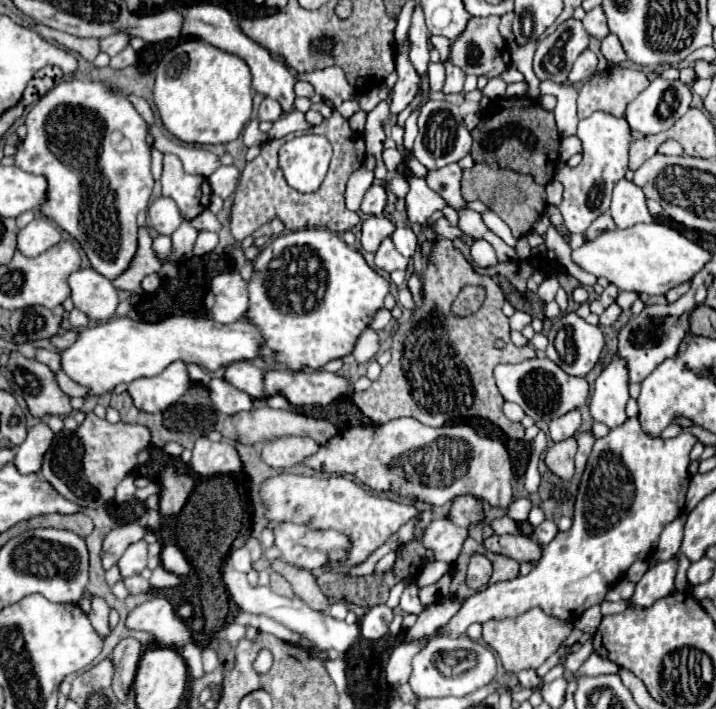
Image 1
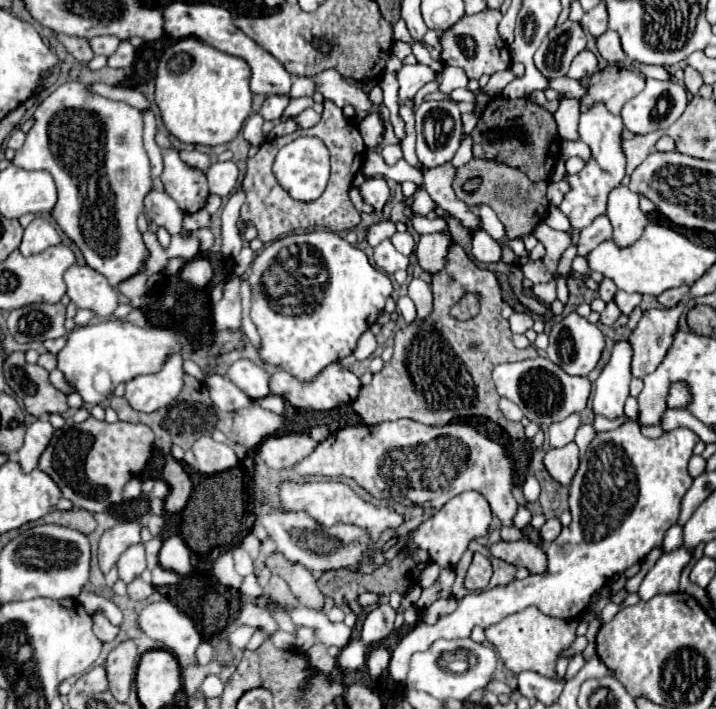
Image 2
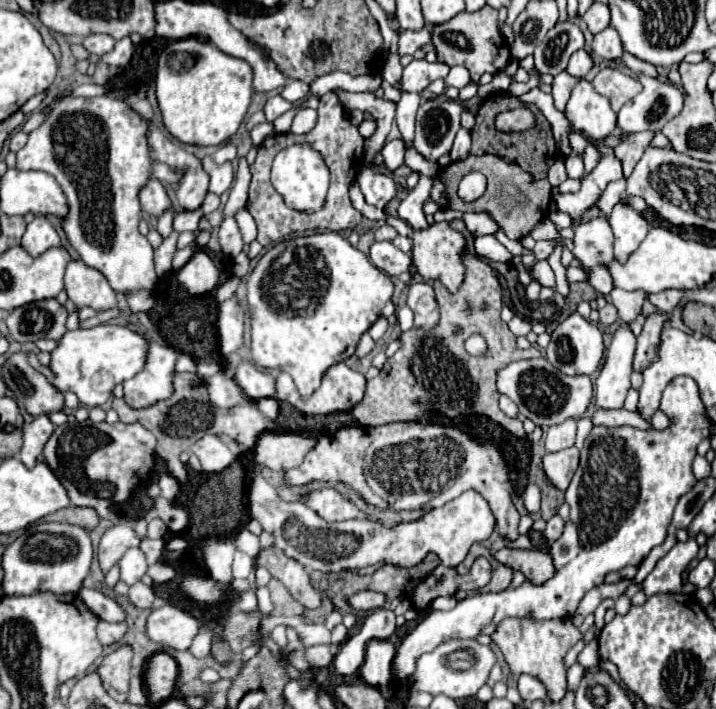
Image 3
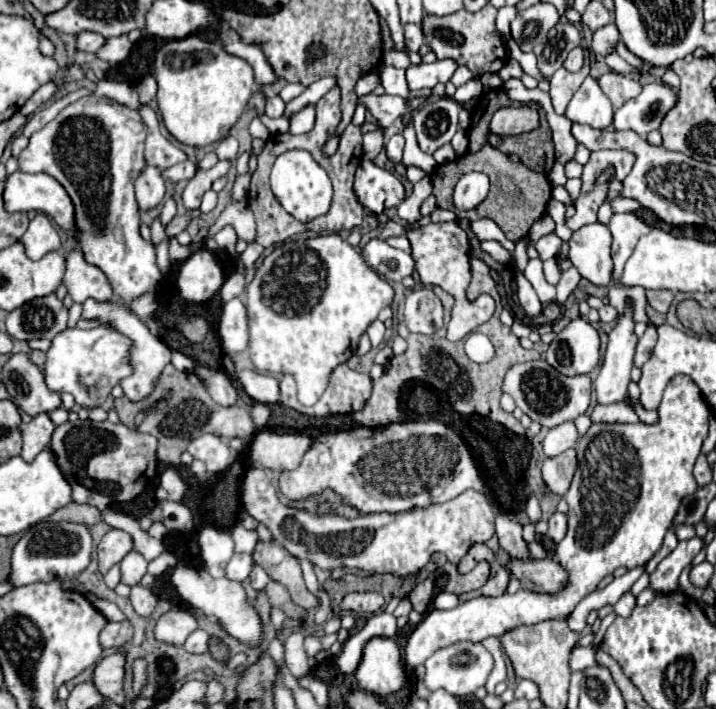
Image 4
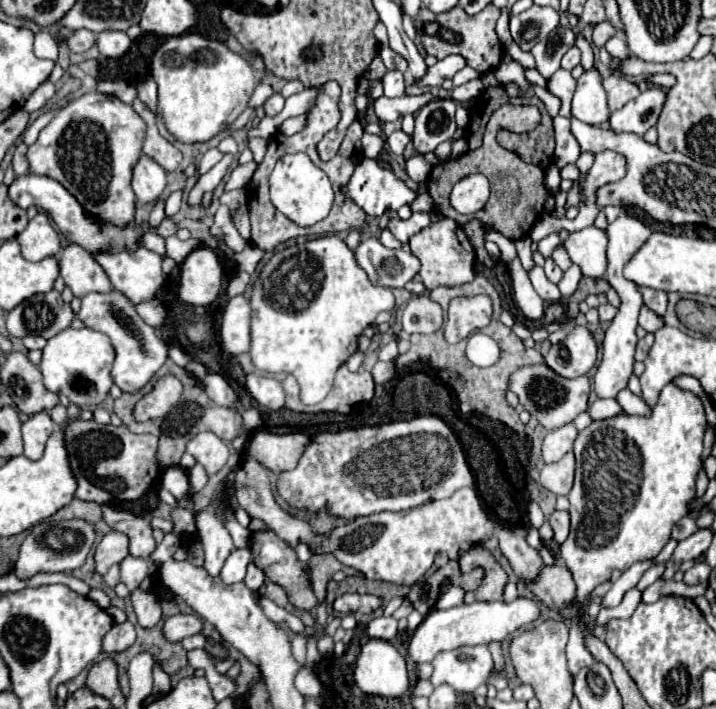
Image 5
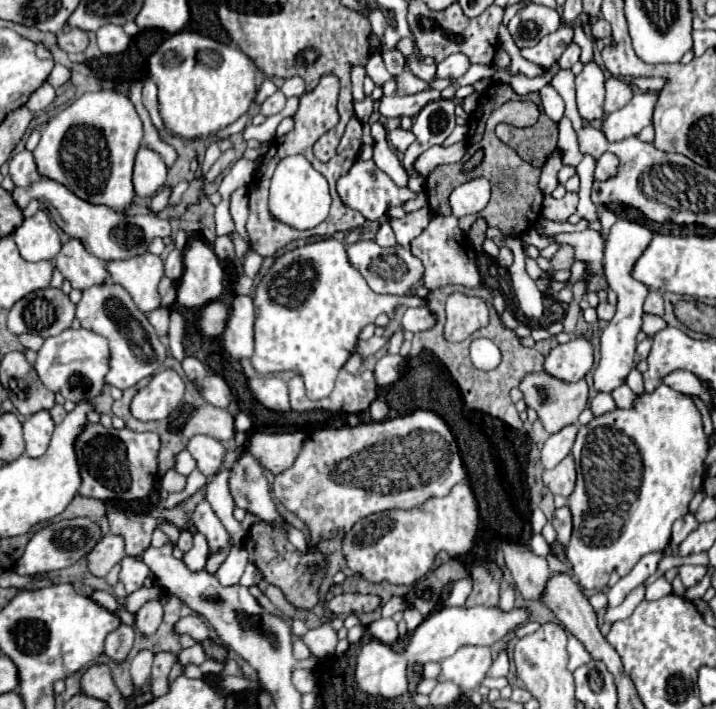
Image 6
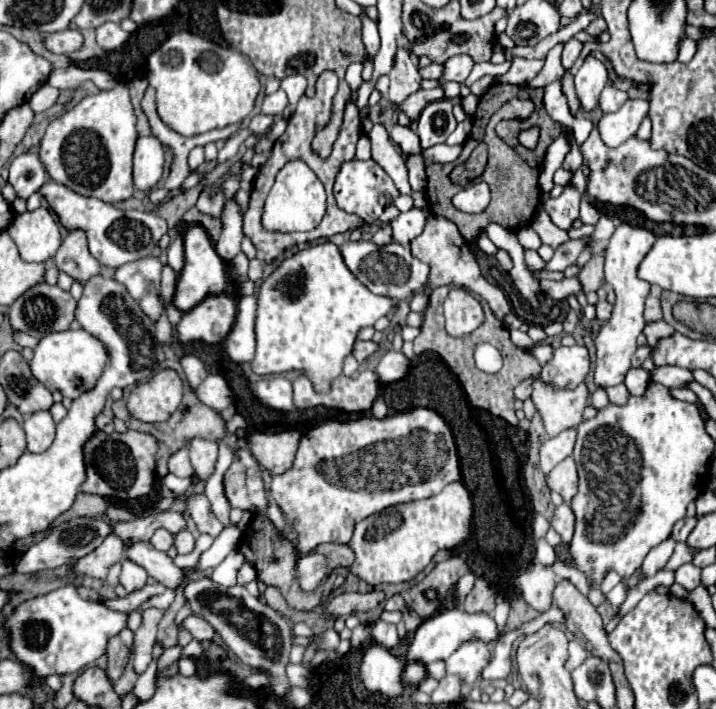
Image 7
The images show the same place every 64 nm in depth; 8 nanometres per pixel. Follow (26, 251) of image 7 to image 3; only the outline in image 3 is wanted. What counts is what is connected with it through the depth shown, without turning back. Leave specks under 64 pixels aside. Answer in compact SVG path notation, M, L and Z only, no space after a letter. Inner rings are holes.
M36 216L24 236L22 236L22 248L30 254L30 256L40 256L44 254L44 250L50 250L50 248L56 248L60 246L60 236L58 232L54 230L52 222L46 218L46 216Z

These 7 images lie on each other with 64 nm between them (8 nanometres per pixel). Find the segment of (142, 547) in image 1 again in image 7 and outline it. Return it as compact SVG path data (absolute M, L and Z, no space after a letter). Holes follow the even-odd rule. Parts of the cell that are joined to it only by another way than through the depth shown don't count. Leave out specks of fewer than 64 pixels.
M124 560L122 562L122 574L120 574L120 584L126 588L126 592L136 592L136 590L142 590L146 586L146 570L130 560Z

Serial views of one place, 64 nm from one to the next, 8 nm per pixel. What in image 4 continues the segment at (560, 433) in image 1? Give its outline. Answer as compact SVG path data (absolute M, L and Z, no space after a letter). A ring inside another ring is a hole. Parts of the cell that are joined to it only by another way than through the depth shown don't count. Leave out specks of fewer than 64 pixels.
M564 422L564 424L556 426L556 428L550 428L546 438L544 438L544 442L542 442L544 454L548 458L556 458L564 450L574 448L576 440L578 440L578 430L576 430L574 422Z

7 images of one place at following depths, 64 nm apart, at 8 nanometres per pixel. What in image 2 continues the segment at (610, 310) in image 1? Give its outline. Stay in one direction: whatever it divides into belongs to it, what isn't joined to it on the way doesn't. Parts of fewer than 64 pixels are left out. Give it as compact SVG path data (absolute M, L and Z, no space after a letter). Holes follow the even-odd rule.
M608 302L606 308L604 308L604 312L600 314L600 322L602 322L604 326L612 326L612 324L618 320L618 316L620 316L620 310L618 310L616 302Z

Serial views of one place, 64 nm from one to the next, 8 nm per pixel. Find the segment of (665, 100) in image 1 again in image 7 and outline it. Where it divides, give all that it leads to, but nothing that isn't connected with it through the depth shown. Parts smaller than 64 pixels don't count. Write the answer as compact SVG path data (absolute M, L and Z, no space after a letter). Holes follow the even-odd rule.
M626 100L620 110L612 114L604 114L598 122L600 138L606 146L618 146L632 138L642 122L642 118L648 114L648 100Z

